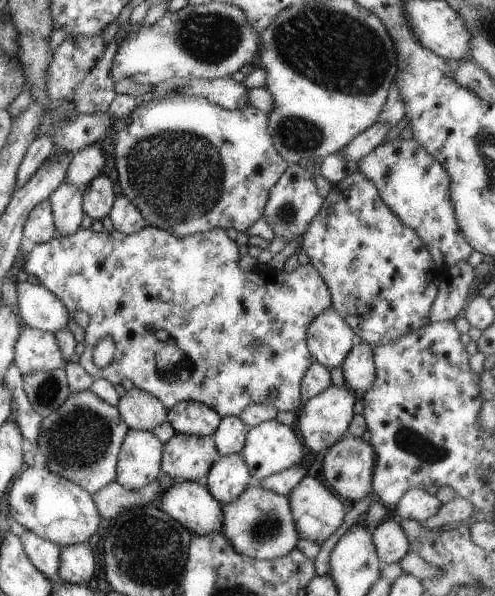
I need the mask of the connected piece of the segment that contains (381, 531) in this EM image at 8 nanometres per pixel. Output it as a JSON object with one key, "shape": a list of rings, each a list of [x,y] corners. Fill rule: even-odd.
{"shape":[[[384,518],[372,533],[377,555],[383,565],[399,562],[410,551],[406,533],[396,520]]]}

